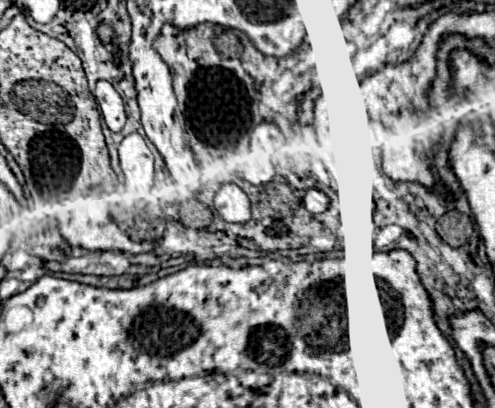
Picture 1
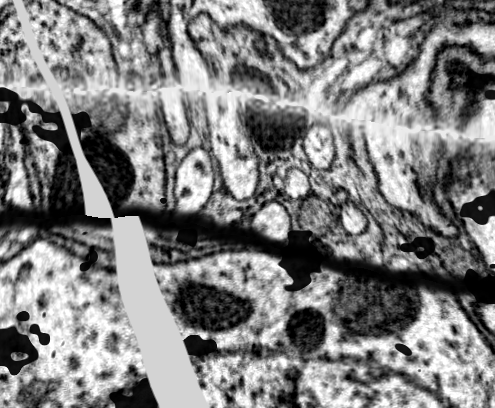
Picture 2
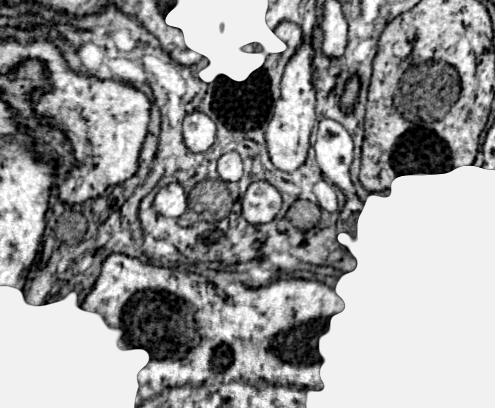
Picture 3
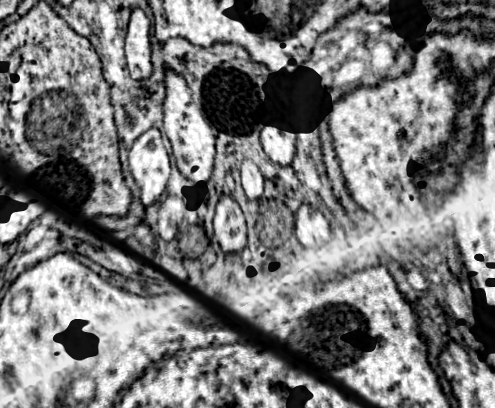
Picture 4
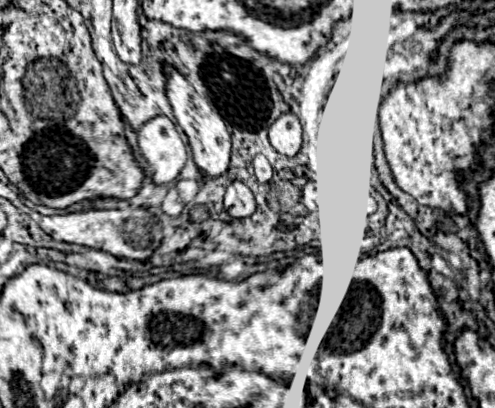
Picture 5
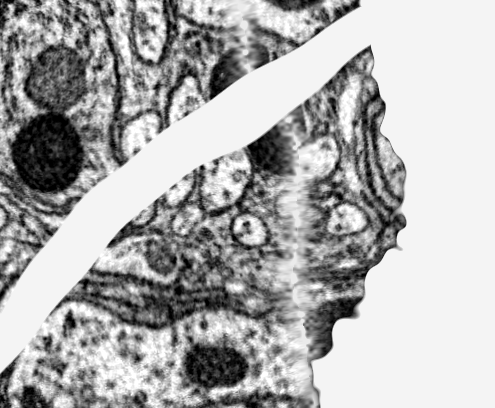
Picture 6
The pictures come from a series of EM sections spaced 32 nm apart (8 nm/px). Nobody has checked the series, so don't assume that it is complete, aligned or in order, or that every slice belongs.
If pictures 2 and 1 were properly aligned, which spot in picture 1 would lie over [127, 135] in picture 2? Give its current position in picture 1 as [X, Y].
[75, 124]

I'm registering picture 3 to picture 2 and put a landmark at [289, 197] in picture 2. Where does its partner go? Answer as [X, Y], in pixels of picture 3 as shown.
[240, 178]

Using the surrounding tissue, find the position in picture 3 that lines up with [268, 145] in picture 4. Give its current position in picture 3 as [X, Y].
[209, 137]

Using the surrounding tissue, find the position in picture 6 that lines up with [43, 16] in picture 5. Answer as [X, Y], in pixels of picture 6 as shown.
[55, 8]

